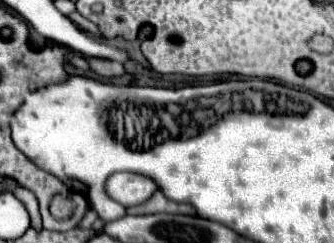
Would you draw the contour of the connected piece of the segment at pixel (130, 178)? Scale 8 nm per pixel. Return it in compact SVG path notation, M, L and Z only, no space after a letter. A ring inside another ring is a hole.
M115 173L107 181L107 193L125 207L145 203L157 191L157 183L139 173Z

